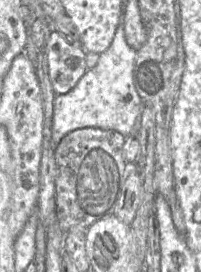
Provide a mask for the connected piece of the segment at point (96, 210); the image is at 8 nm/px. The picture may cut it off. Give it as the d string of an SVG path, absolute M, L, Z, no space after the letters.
M88 127L88 128L77 129L68 133L56 145L55 151L54 151L54 160L55 160L55 167L56 167L55 212L56 212L58 224L64 233L67 233L71 228L86 228L87 229L94 222L102 218L105 218L109 215L112 215L115 209L120 191L121 191L121 187L122 187L125 175L129 171L130 166L136 166L135 164L127 163L123 157L122 148L123 148L125 139L126 139L125 136L113 130L104 130L100 128Z

